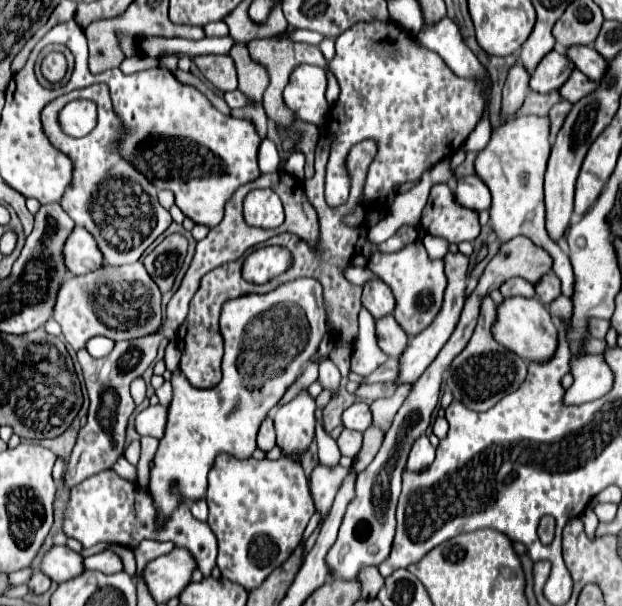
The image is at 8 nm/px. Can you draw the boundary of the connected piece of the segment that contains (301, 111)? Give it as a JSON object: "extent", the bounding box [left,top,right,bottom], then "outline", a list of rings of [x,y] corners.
{"extent":[284,65,328,123],"outline":[[[298,65],[284,89],[284,101],[300,121],[324,123],[328,103],[324,97],[326,73],[316,65]]]}

